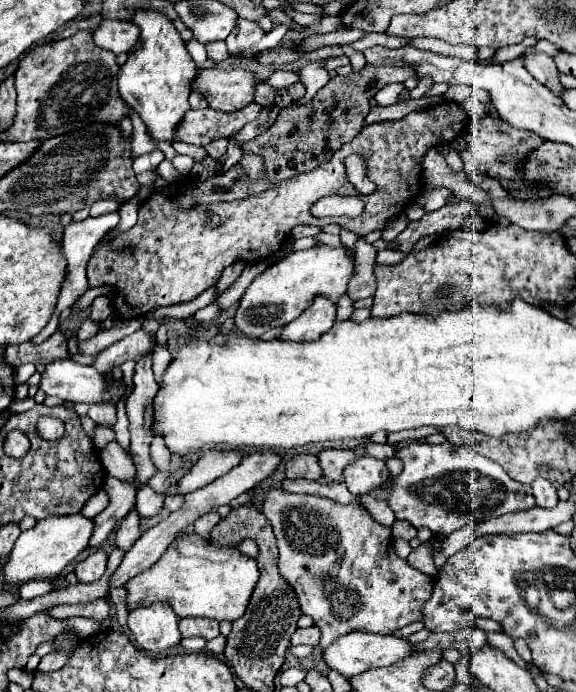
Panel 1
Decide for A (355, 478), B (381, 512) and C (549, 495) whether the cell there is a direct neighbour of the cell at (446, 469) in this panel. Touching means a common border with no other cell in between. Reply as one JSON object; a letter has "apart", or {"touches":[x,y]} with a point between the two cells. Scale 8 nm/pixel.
{"A":{"touches":[378,485]},"B":{"touches":[384,502]},"C":{"touches":[531,495]}}

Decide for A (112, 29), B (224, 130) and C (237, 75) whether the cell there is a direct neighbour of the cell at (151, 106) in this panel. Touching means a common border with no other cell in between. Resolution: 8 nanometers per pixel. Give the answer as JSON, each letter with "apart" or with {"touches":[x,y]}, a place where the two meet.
{"A":{"touches":[139,34]},"B":{"touches":[178,123]},"C":{"touches":[193,79]}}

